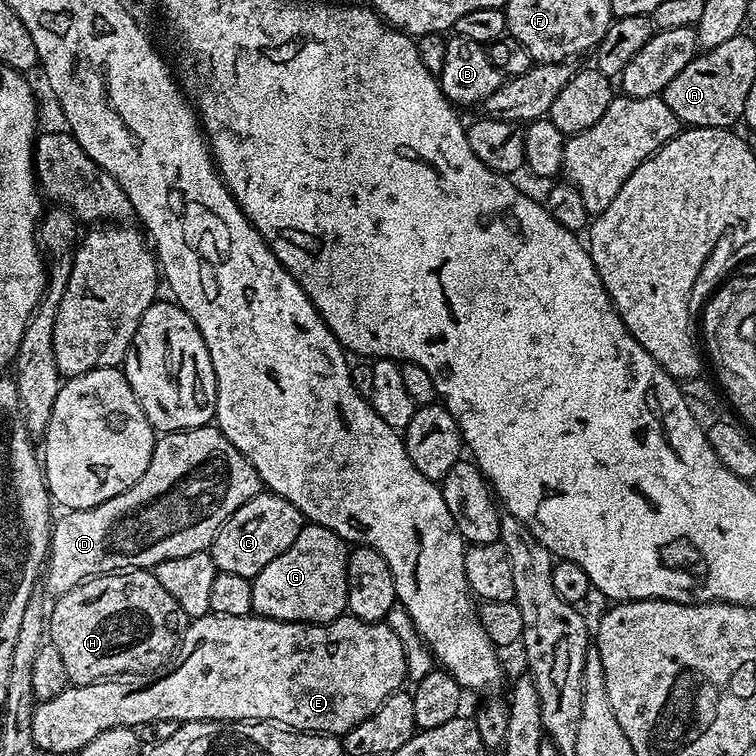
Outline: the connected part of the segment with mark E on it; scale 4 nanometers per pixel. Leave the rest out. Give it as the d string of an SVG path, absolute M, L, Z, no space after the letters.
M209 614L198 616L191 621L192 624L183 629L178 645L179 655L184 655L165 676L160 676L157 680L149 682L145 688L131 688L124 678L109 678L106 680L95 680L93 684L78 684L69 686L58 698L39 701L32 710L32 730L34 732L34 742L41 753L44 752L72 752L79 753L80 749L85 748L98 734L102 734L111 728L135 728L138 724L155 722L157 718L170 718L171 720L242 720L245 722L275 722L289 730L297 732L315 732L317 734L327 734L337 738L343 737L344 733L350 731L358 722L370 718L382 702L392 692L401 691L400 684L406 680L406 656L403 654L402 644L390 626L385 622L371 624L365 620L359 620L357 616L345 614L330 620L326 624L302 624L299 622L289 622L286 620L269 620L267 616L257 616L249 614L247 616L218 616Z

